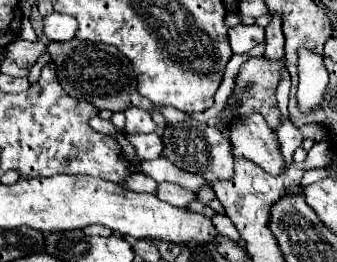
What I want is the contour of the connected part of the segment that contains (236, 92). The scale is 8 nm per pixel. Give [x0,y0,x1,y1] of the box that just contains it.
[218,55,284,131]

